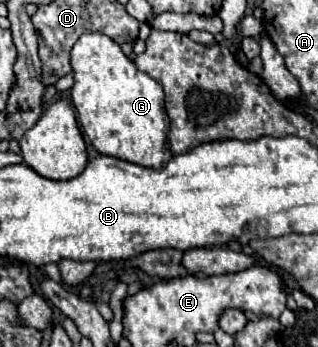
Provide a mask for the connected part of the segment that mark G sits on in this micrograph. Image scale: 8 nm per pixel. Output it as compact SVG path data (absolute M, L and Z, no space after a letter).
M85 33L79 37L71 49L71 67L75 79L71 99L91 145L101 155L119 157L153 169L163 167L171 159L163 87L147 73L139 71L121 47L103 33Z

